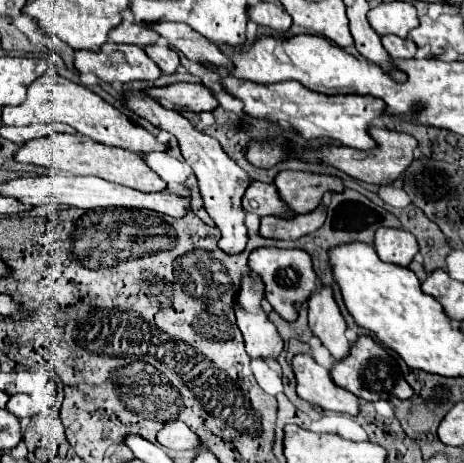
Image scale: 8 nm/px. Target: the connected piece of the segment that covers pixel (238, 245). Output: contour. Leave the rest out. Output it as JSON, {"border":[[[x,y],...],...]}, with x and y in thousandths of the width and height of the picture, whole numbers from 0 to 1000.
{"border":[[[308,197],[274,201],[274,235],[295,244],[300,253],[313,253],[334,274],[356,279],[356,283],[364,283],[364,287],[373,287],[381,296],[399,348],[412,356],[416,374],[425,378],[442,451],[455,464],[455,473],[463,477],[463,486],[481,503],[476,521],[472,521],[476,538],[485,546],[519,546],[528,538],[528,529],[532,529],[532,490],[528,490],[528,456],[519,451],[519,425],[524,425],[528,408],[541,395],[537,378],[524,365],[515,365],[515,356],[502,352],[489,339],[489,330],[476,322],[476,313],[459,296],[450,296],[442,287],[429,287],[390,244],[347,231],[338,218],[317,210]]]}

